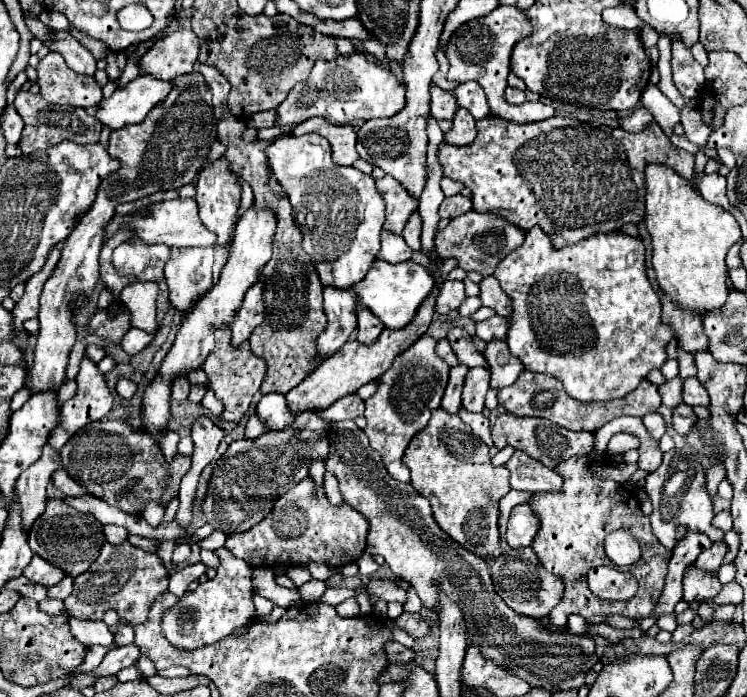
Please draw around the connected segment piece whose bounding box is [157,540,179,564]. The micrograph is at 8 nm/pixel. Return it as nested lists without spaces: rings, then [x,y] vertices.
[[[169,540],[169,542],[163,542],[163,544],[161,544],[161,548],[157,550],[159,558],[161,558],[165,564],[171,564],[171,554],[173,554],[173,550],[175,550],[175,546],[177,546],[177,544],[179,544],[177,540]]]

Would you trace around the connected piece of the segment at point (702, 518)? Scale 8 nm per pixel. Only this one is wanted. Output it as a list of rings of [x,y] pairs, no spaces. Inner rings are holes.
[[[673,448],[665,454],[663,464],[651,472],[645,480],[645,490],[651,498],[653,504],[653,514],[651,514],[651,528],[653,534],[657,534],[657,540],[673,552],[677,544],[677,526],[685,524],[689,530],[699,530],[705,532],[713,540],[723,540],[723,532],[719,528],[711,526],[713,520],[713,502],[707,492],[707,480],[705,480],[705,470],[695,454],[689,454],[681,448]]]

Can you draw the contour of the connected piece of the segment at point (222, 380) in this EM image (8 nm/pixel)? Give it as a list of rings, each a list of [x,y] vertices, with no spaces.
[[[223,326],[221,330],[215,330],[215,348],[207,356],[207,360],[201,364],[201,368],[209,378],[209,388],[223,402],[223,414],[219,418],[227,422],[239,422],[243,418],[243,414],[251,404],[253,394],[259,390],[267,372],[267,364],[263,362],[263,358],[251,352],[249,342],[243,342],[239,346],[231,344],[231,330],[227,326]]]

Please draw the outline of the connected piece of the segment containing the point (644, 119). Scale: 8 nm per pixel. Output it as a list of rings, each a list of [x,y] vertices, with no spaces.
[[[641,108],[637,112],[625,116],[625,118],[619,118],[621,128],[625,128],[625,130],[643,130],[643,126],[649,124],[651,120],[653,120],[653,116]]]

